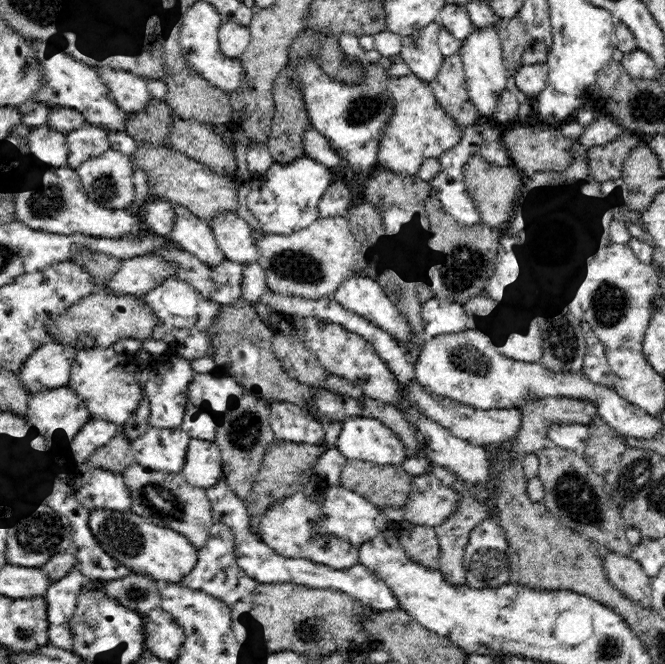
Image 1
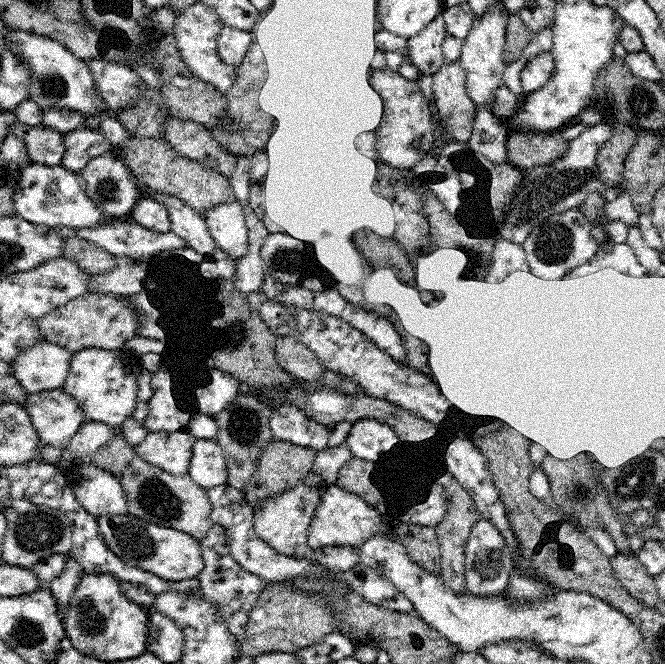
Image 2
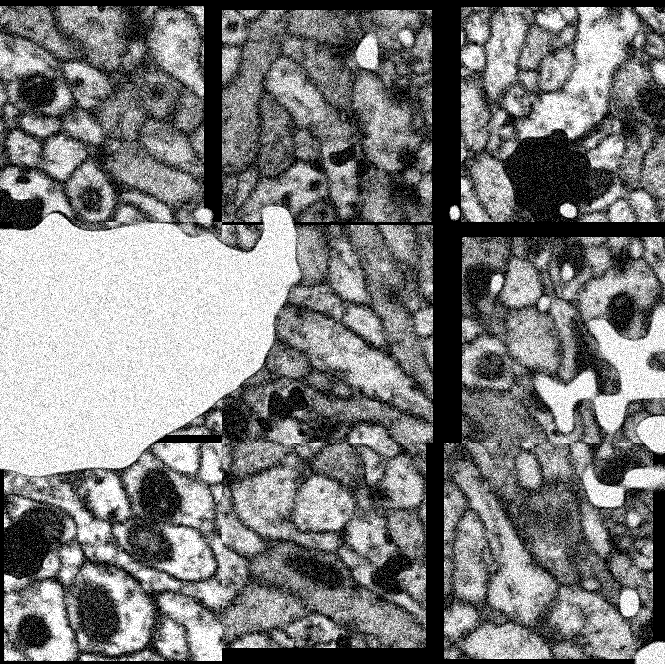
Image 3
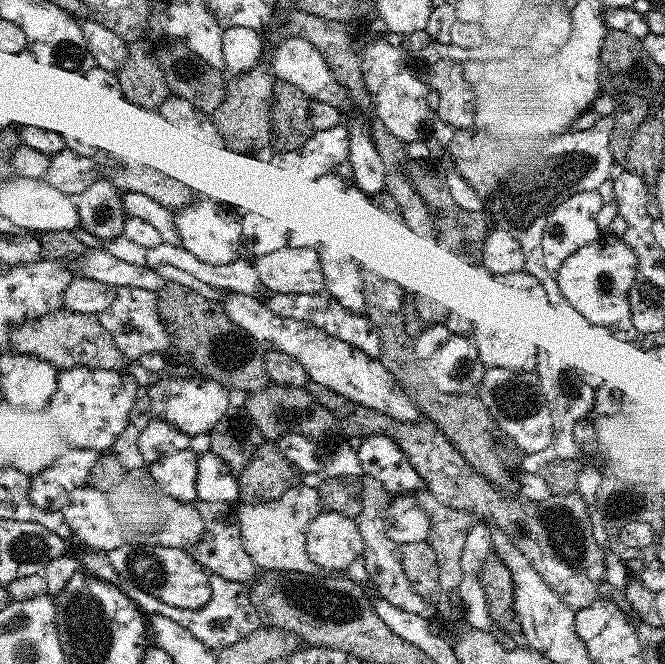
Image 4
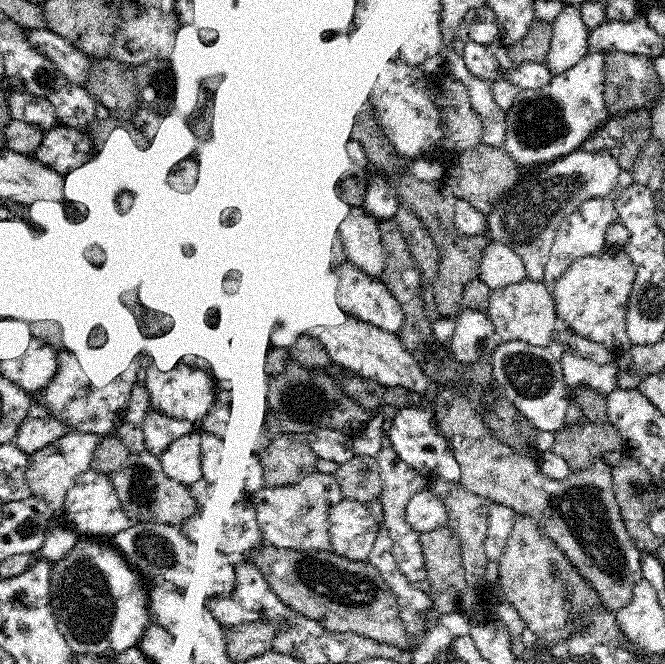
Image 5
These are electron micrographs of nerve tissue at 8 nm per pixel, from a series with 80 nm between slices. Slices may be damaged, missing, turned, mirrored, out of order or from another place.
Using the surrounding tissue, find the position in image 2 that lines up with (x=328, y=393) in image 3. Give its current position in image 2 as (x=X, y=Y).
(x=338, y=390)

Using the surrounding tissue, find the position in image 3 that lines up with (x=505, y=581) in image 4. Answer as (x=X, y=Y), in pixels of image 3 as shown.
(x=498, y=562)

